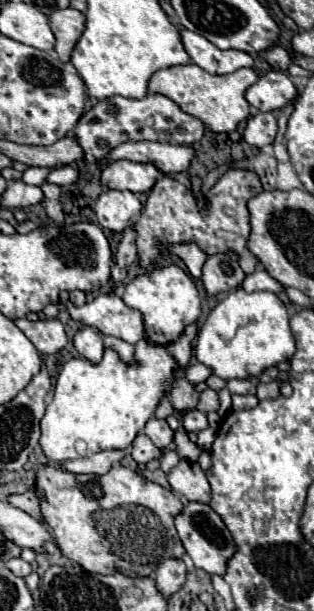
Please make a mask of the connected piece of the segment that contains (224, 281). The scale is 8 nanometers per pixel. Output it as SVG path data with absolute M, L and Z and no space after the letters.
M213 254L203 264L201 282L209 296L219 296L219 294L239 288L243 278L245 274L239 268L237 260L233 260L227 254Z

